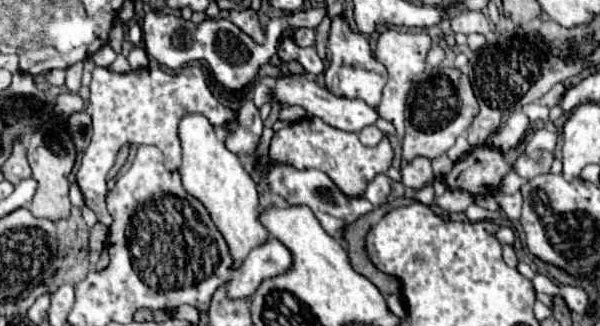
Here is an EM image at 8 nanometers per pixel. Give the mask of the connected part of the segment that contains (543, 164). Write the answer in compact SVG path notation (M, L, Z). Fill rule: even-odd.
M520 153L512 169L514 169L520 177L524 177L524 179L532 179L532 177L536 177L536 175L548 173L548 171L550 171L550 165L552 165L552 159L554 159L554 157L552 157L550 153L546 153L546 155L540 157L538 161L532 159L532 157L528 157L526 153Z

